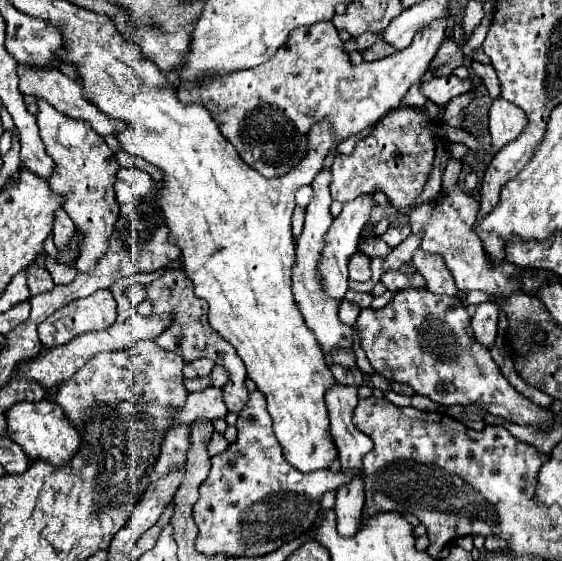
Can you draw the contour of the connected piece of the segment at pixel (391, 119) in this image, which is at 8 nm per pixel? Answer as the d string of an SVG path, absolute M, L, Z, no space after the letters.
M396 108L384 116L376 130L356 144L350 156L336 156L330 184L332 200L344 204L358 198L360 194L374 194L374 190L380 188L394 208L410 206L422 192L436 156L436 138L428 126L432 124L428 122L426 114L414 112L410 108Z

